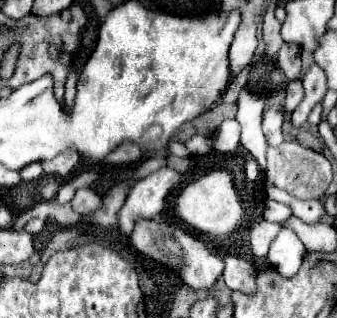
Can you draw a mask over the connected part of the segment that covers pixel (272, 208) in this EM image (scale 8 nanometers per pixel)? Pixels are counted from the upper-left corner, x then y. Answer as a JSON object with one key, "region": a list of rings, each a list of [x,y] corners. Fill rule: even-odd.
{"region":[[[267,202],[265,208],[265,218],[267,220],[287,220],[291,216],[291,208],[279,202]]]}

